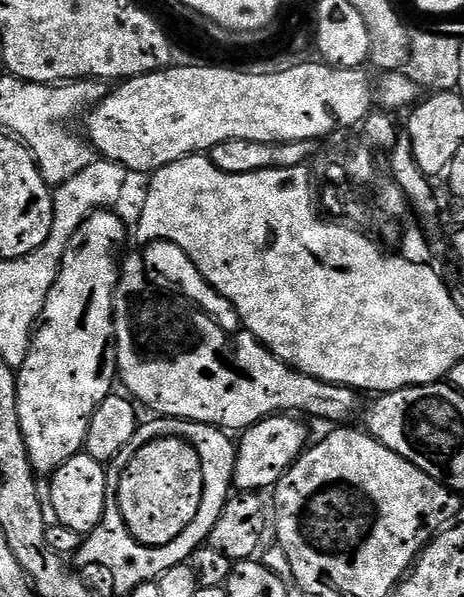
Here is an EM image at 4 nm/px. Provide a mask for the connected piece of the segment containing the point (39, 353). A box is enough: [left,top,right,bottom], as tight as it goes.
[17,209,129,477]

